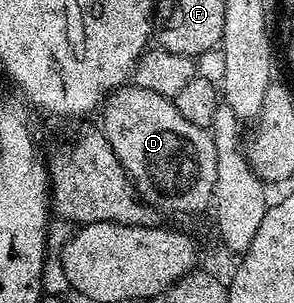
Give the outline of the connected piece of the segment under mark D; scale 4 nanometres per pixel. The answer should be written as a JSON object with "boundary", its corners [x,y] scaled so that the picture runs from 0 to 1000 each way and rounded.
{"boundary":[[[459,281],[395,290],[347,343],[347,429],[374,492],[415,531],[429,571],[490,667],[548,703],[680,696],[721,670],[741,571],[741,518],[718,442],[633,399],[588,330]]]}

